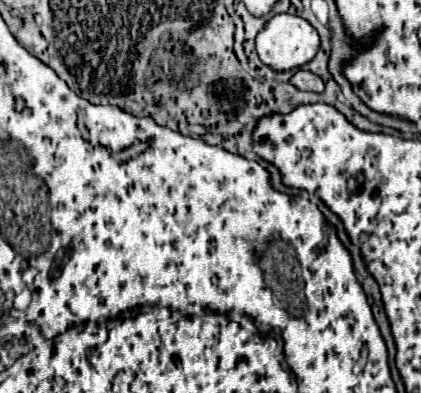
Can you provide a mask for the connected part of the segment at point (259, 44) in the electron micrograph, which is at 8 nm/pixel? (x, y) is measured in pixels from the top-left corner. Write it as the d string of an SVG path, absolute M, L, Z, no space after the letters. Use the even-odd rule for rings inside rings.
M278 13L266 21L262 31L256 37L256 51L262 63L276 71L288 71L288 69L300 69L304 63L308 63L320 47L320 39L316 29L302 17Z

